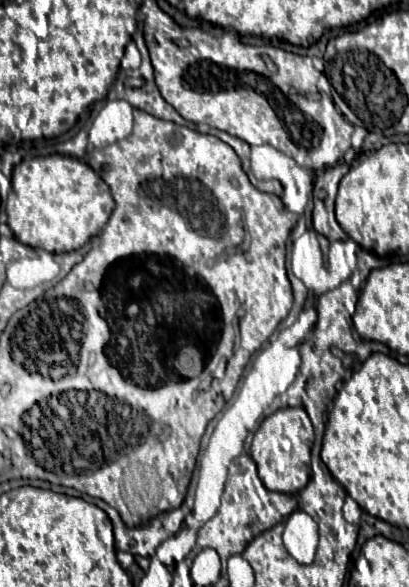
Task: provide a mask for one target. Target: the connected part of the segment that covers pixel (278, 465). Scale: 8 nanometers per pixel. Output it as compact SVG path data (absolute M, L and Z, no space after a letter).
M283 408L265 418L259 430L253 436L251 458L257 464L259 478L265 488L273 492L297 494L303 486L307 486L311 478L311 447L314 440L314 428L309 422L309 416L303 408Z

